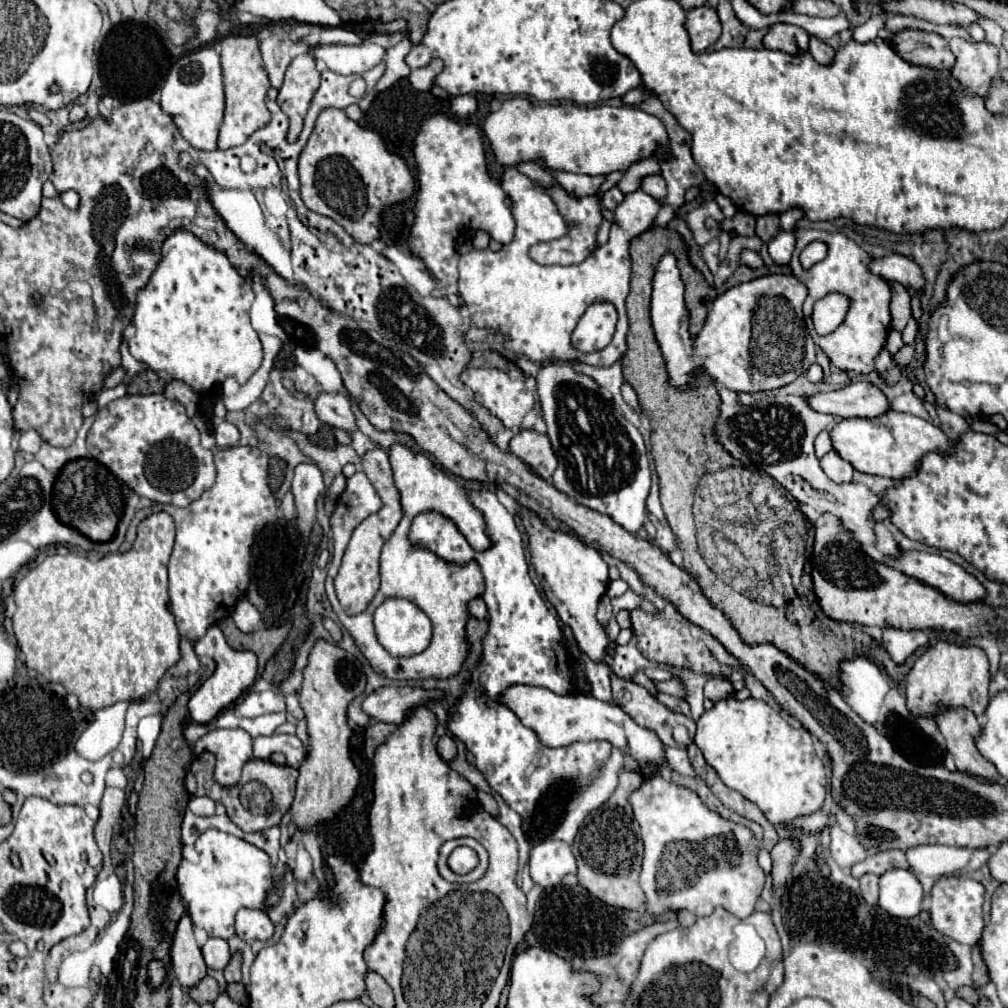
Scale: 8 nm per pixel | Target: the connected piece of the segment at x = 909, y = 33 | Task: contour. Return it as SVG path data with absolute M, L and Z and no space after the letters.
M906 29L894 37L892 47L910 65L930 69L952 69L956 61L954 53L948 47L948 41L936 33Z

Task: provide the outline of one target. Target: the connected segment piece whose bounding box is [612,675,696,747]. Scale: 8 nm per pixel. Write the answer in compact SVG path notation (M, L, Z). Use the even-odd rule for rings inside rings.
M612 675L612 703L622 707L622 711L626 711L638 725L656 731L666 747L674 747L672 731L678 725L688 729L690 739L694 737L696 723L690 717L670 711L644 687L632 681L624 681L616 675Z

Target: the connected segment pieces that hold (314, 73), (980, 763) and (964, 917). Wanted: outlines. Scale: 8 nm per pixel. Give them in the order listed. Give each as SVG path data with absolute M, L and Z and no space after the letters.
M310 53L294 57L286 69L284 85L280 87L278 93L278 105L290 119L290 133L288 133L290 141L294 141L300 135L304 115L318 87L320 87L320 73L316 69L314 57Z
M950 709L936 717L940 733L946 741L946 751L952 753L956 767L960 773L968 773L974 777L982 777L988 783L998 783L996 767L982 759L976 737L980 735L980 725L974 713L966 709Z
M942 877L936 881L932 889L932 923L938 931L942 931L946 937L966 943L966 945L976 945L982 935L982 901L984 901L984 885L980 881L974 881L970 877Z

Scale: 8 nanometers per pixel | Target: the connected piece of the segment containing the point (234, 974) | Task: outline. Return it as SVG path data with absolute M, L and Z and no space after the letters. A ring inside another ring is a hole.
M236 951L236 953L232 953L232 959L226 965L226 969L224 969L224 977L226 977L228 983L234 983L234 981L240 981L242 979L240 965L242 965L242 953Z

